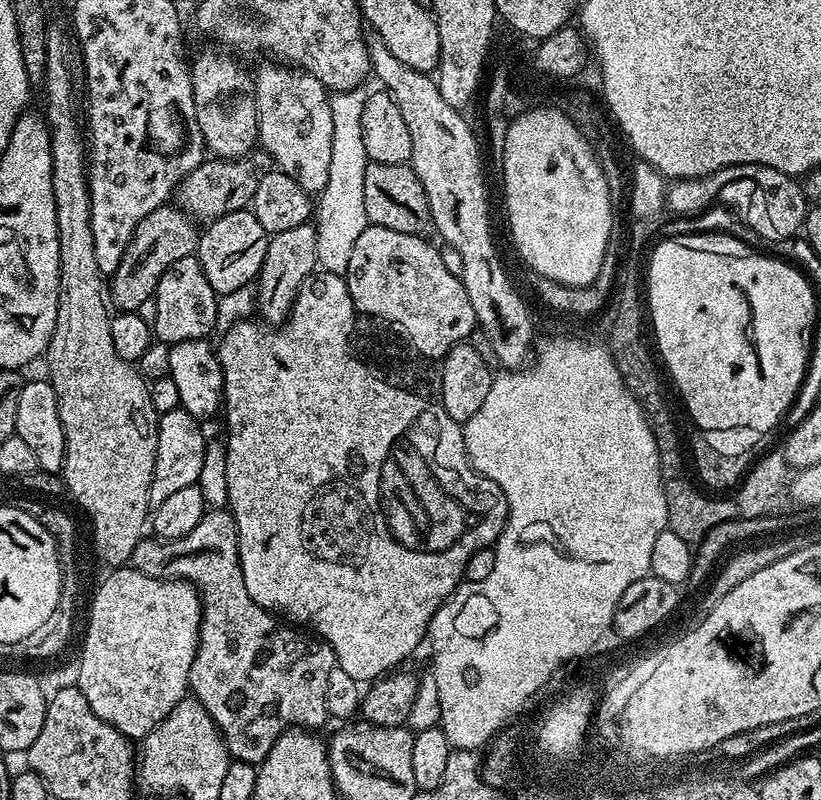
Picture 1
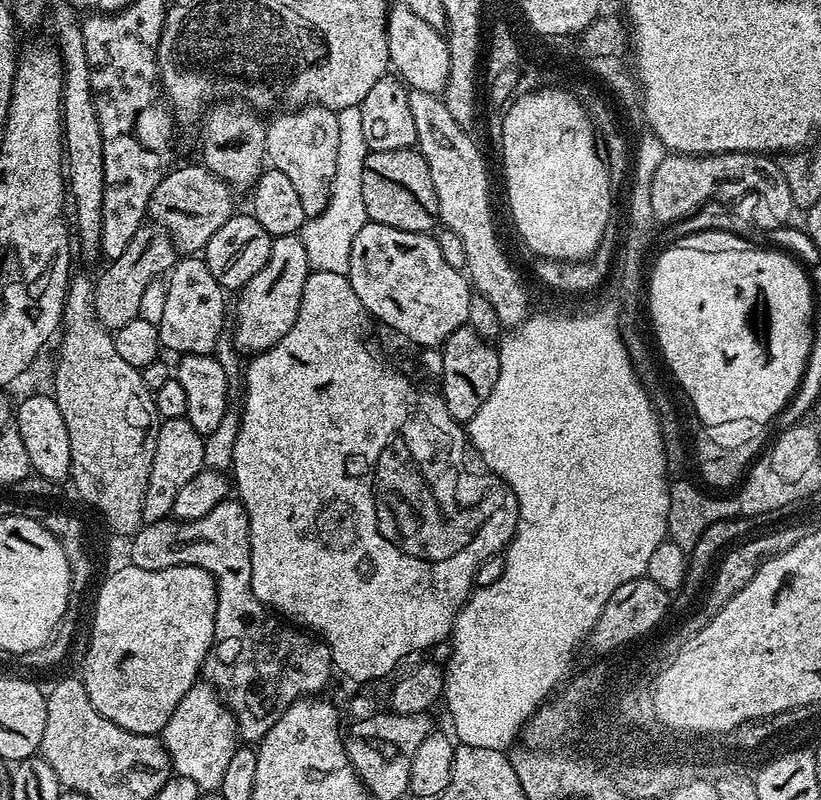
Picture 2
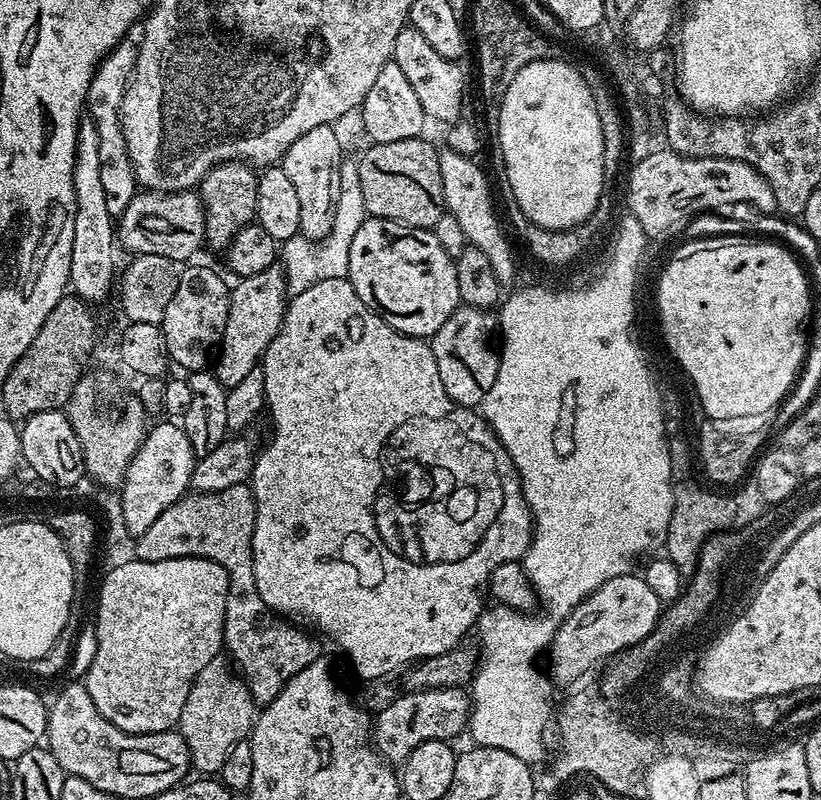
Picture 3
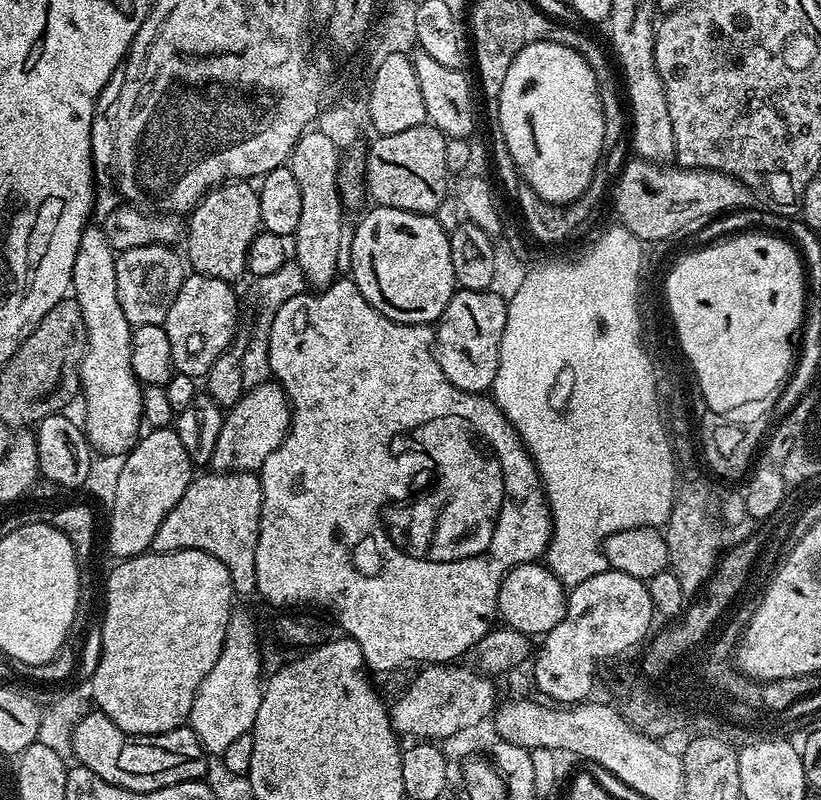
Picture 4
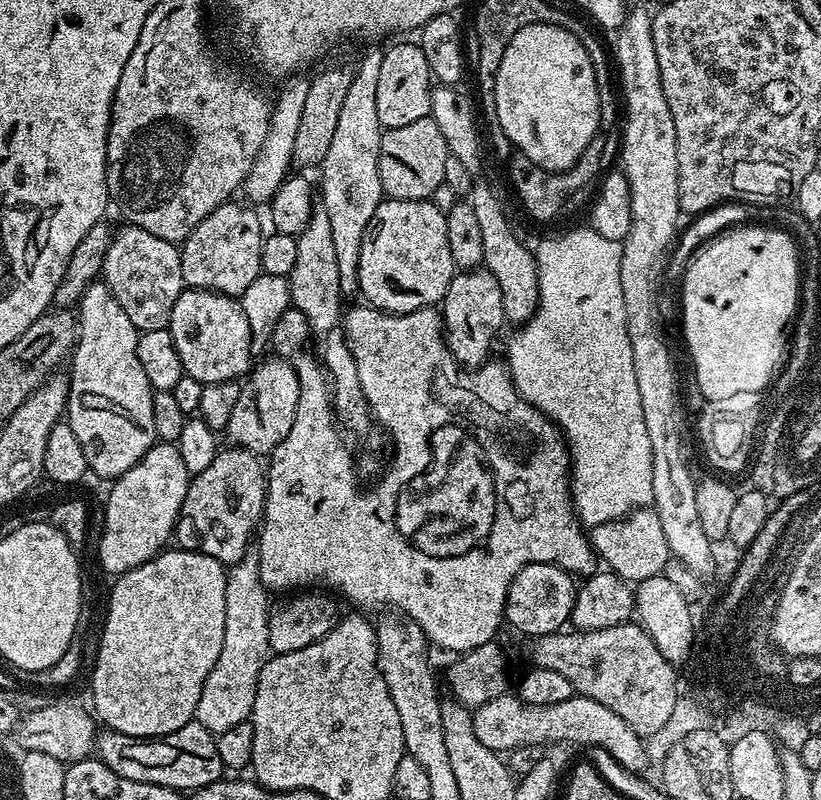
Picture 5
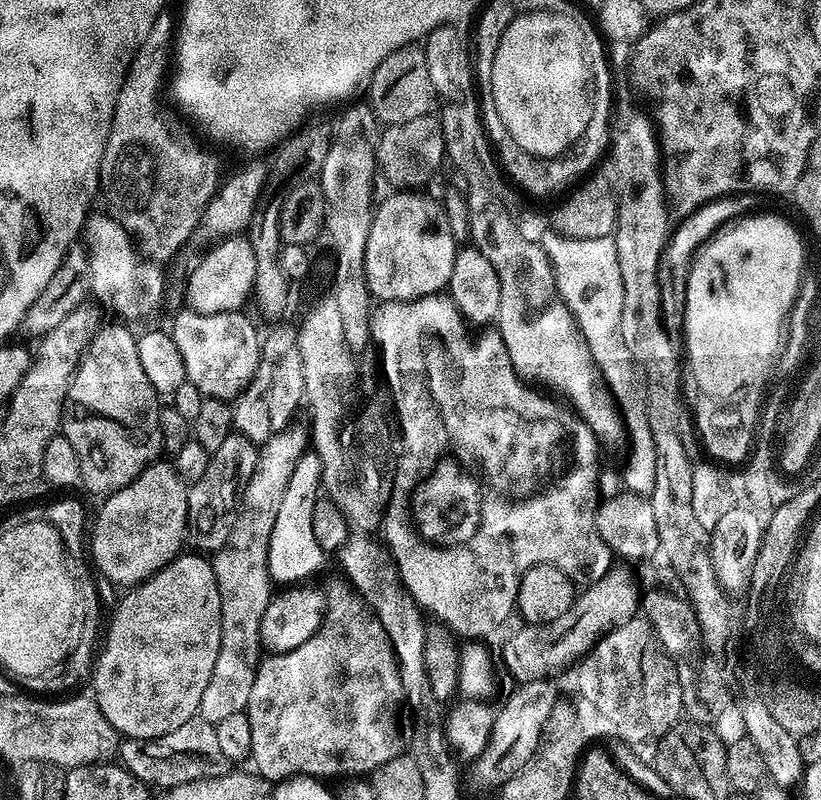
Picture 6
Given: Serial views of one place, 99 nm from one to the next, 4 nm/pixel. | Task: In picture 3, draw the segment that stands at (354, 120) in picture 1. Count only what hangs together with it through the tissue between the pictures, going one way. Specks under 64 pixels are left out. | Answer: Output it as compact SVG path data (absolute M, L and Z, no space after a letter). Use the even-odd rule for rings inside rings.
M348 158L340 165L340 193L338 194L338 210L334 212L334 226L330 234L321 240L307 240L297 234L294 238L283 241L282 263L284 277L288 283L289 297L302 294L302 290L310 290L314 282L322 282L326 278L345 278L350 266L350 246L354 242L354 234L358 234L358 226L368 216L366 206L362 202L362 182L358 178L359 163Z

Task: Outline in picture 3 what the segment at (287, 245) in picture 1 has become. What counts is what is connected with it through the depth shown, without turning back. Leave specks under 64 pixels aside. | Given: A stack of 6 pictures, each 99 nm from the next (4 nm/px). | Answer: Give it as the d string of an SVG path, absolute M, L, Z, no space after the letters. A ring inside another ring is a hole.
M280 262L266 266L262 274L250 274L237 279L235 283L228 298L226 330L214 360L216 381L226 390L238 386L238 382L242 382L242 378L246 378L246 374L250 374L250 370L254 370L263 361L270 342L274 342L280 333L286 301L289 299L284 265Z

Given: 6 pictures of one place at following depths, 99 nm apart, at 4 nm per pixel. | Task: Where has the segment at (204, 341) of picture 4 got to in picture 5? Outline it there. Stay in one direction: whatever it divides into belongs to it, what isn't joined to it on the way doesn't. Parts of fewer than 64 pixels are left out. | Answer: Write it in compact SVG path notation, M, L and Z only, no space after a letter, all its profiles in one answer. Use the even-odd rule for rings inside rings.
M188 288L174 302L167 330L174 338L178 358L182 358L185 376L194 378L199 384L239 381L247 377L253 367L250 322L246 322L246 314L237 297Z

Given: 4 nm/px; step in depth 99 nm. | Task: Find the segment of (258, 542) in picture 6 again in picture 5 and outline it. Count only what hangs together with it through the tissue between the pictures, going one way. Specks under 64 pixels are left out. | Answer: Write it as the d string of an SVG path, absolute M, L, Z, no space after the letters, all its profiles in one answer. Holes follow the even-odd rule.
M249 554L227 569L226 582L226 634L222 638L222 654L206 686L202 686L202 698L196 707L195 723L206 726L214 734L219 734L247 721L252 714L254 694L262 666L270 658L270 611L269 589L260 577L260 557Z

